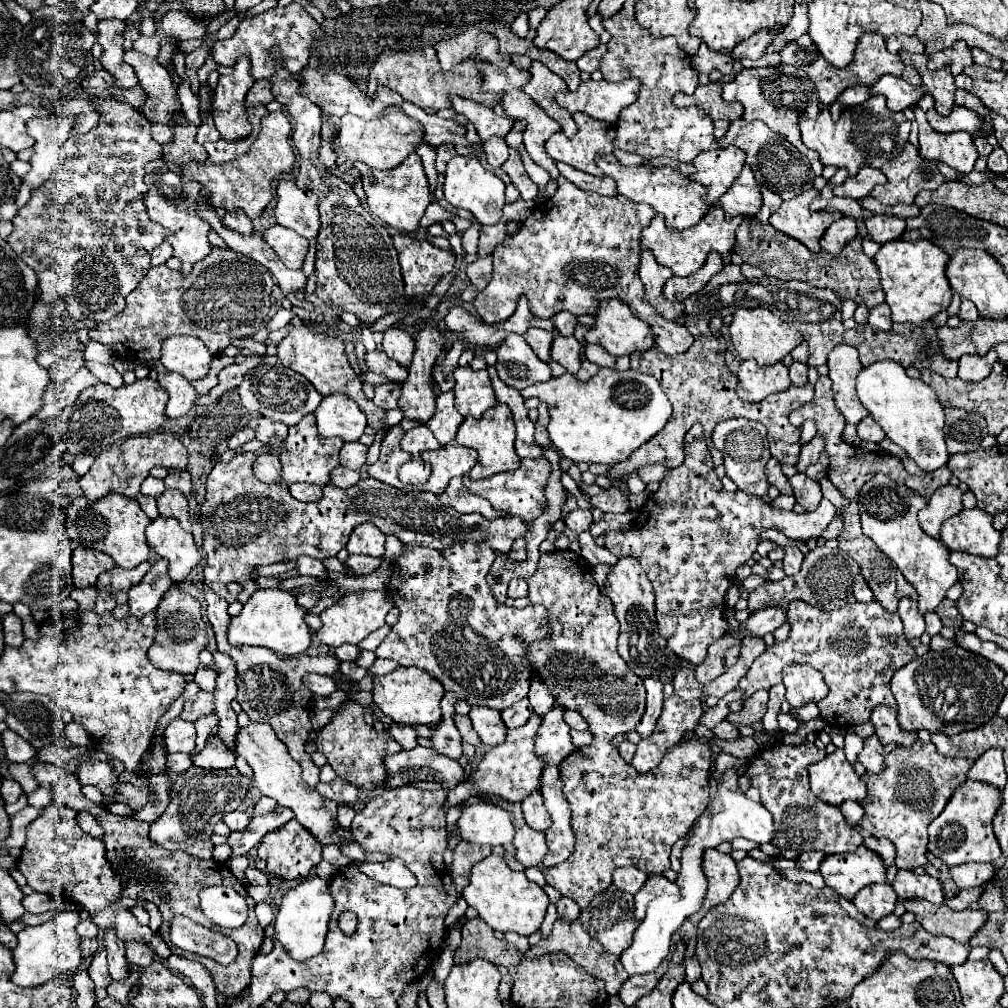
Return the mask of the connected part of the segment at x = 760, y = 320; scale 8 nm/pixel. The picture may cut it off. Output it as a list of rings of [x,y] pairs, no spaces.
[[[763,306],[735,310],[733,322],[729,326],[729,336],[731,336],[737,356],[741,360],[753,358],[753,360],[757,360],[759,366],[769,366],[769,364],[783,360],[783,356],[787,356],[795,346],[799,346],[803,342],[803,336],[795,328],[791,328],[785,320],[777,318],[771,310],[767,310]]]

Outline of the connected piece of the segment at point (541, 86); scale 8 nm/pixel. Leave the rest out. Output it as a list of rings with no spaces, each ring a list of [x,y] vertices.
[[[533,60],[533,66],[529,68],[529,72],[531,72],[531,80],[521,90],[529,94],[533,102],[537,102],[537,106],[545,110],[547,116],[557,120],[563,134],[571,138],[577,132],[577,126],[571,114],[555,102],[555,92],[567,90],[567,84],[557,74],[553,74],[547,66],[543,66],[543,62],[537,62],[537,60]]]

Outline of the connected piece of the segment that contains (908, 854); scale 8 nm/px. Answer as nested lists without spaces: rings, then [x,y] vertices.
[[[915,742],[911,748],[897,746],[891,750],[885,758],[885,770],[881,774],[865,772],[861,778],[867,784],[867,798],[861,800],[861,806],[865,808],[865,816],[859,822],[861,828],[865,828],[869,834],[877,838],[887,838],[897,848],[895,864],[901,870],[913,870],[917,866],[927,864],[927,826],[943,812],[945,804],[949,802],[951,794],[957,786],[961,786],[967,778],[967,770],[973,766],[973,760],[969,758],[945,758],[935,750],[933,742]]]

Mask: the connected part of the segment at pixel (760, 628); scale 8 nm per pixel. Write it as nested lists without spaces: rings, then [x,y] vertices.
[[[765,606],[757,612],[753,612],[747,622],[741,622],[739,630],[729,630],[727,636],[731,638],[743,638],[747,632],[753,636],[765,636],[767,632],[773,632],[777,626],[785,622],[785,610],[779,606]]]

